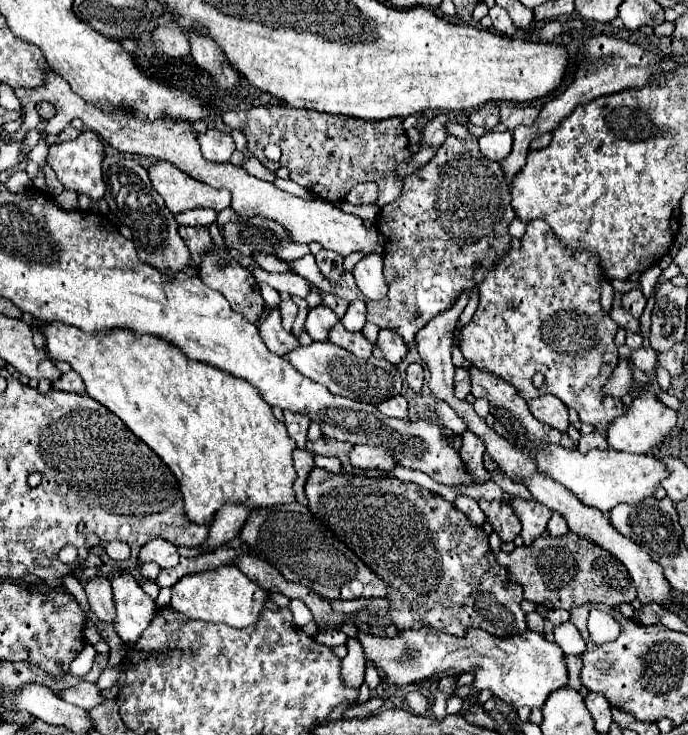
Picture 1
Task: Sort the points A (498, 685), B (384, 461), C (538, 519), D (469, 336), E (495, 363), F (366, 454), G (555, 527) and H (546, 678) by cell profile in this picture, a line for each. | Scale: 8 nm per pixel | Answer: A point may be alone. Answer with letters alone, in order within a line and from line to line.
A H
B F
C
D E
G

